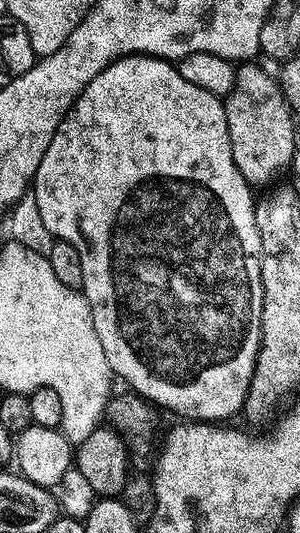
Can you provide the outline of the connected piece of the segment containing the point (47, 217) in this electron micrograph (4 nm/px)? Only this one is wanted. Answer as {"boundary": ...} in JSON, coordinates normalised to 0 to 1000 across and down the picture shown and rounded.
{"boundary":[[[440,103],[407,107],[400,114],[383,114],[350,133],[337,133],[337,141],[323,141],[317,148],[263,174],[247,195],[197,223],[197,235],[183,240],[183,250],[170,255],[170,265],[143,283],[143,295],[130,300],[130,310],[117,315],[110,330],[110,355],[117,347],[117,364],[110,375],[123,396],[137,403],[137,418],[150,418],[150,426],[167,433],[170,443],[200,450],[227,452],[263,475],[270,486],[270,508],[277,510],[277,531],[270,548],[287,557],[303,589],[310,591],[310,614],[323,621],[323,636],[337,636],[337,659],[350,662],[350,674],[363,681],[373,702],[387,709],[397,707],[413,715],[427,732],[463,739],[483,752],[500,752],[507,760],[533,769],[573,767],[583,775],[600,775],[600,784],[647,786],[663,794],[743,794],[753,782],[770,782],[800,773],[810,765],[810,749],[823,739],[823,726],[837,717],[843,689],[850,687],[850,666],[863,657],[863,612],[857,608],[857,559],[873,552],[870,516],[863,514],[863,484],[870,480],[870,448],[863,435],[850,424],[853,383],[837,381],[840,353],[813,338],[810,330],[777,306],[777,283],[763,268],[763,238],[750,223],[750,195],[723,180],[697,171],[683,171],[683,163],[653,163],[647,156],[630,156],[620,148],[603,148],[593,128],[567,114],[547,114],[540,107],[480,107],[473,103]]]}

